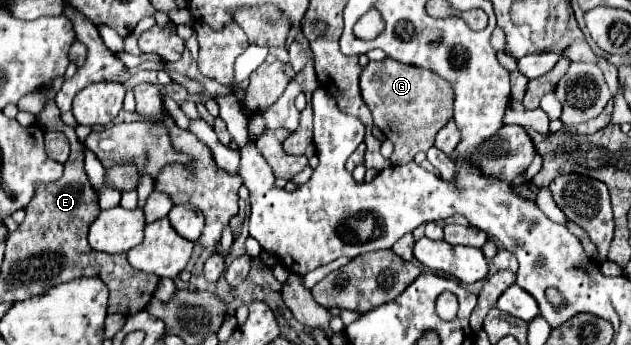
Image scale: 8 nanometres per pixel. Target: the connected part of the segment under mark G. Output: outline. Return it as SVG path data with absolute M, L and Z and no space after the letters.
M395 59L369 61L361 73L361 95L373 113L375 125L393 143L393 165L413 161L415 153L427 151L437 131L453 117L453 91L451 85L429 69L403 65Z

